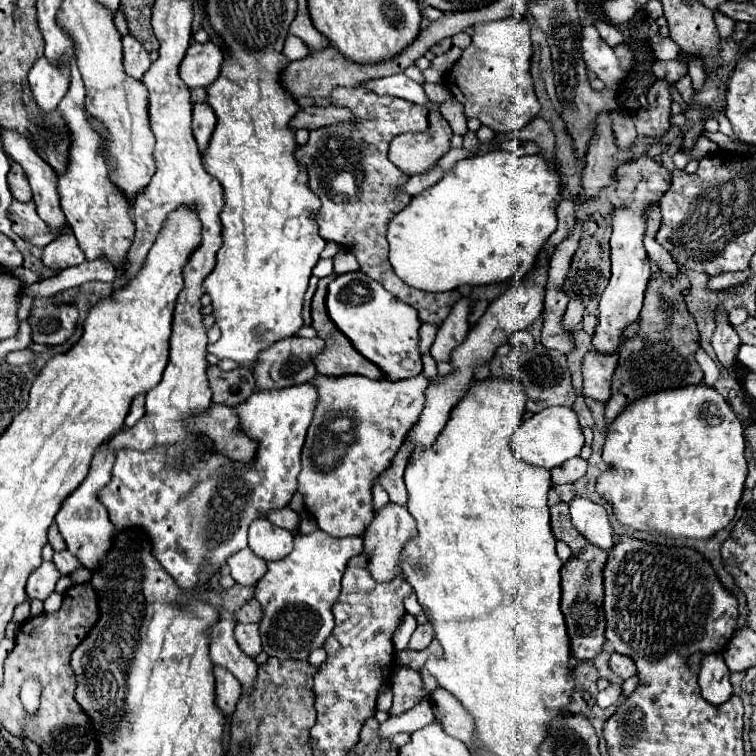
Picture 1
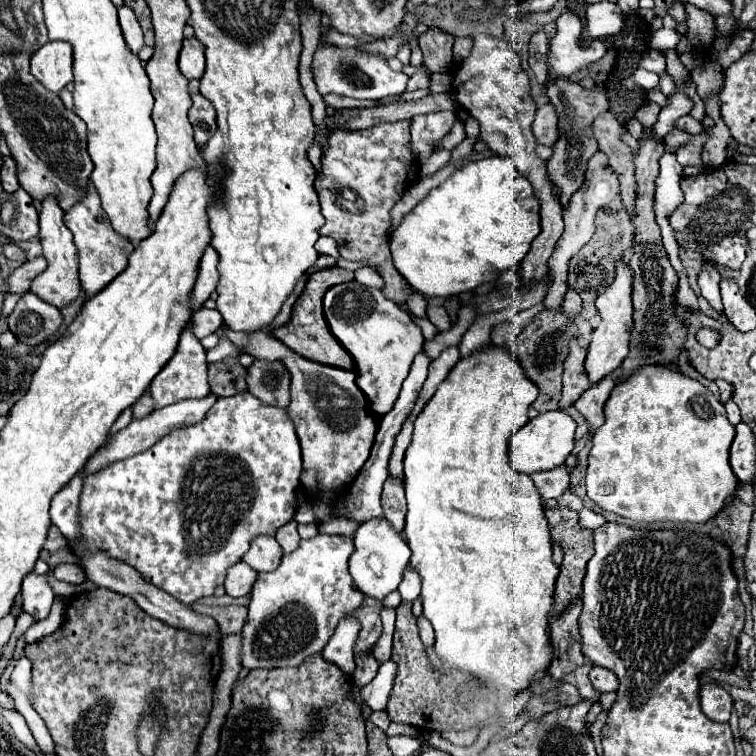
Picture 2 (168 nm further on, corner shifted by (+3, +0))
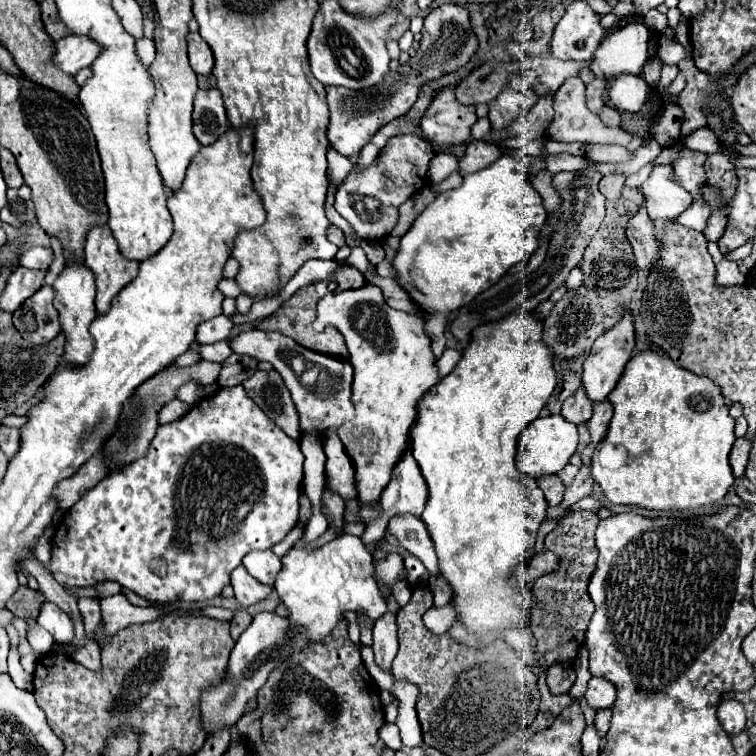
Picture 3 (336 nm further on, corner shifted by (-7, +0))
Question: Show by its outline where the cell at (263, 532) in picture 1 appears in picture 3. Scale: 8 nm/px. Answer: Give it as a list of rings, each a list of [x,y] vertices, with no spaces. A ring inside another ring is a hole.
[[[256,550],[244,556],[244,566],[256,580],[272,586],[276,580],[276,574],[282,568],[282,562],[272,550]]]

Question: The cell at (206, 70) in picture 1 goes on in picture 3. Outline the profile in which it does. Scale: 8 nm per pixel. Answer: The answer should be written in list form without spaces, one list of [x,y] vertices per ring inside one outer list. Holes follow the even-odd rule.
[[[190,32],[186,36],[186,42],[188,42],[188,60],[190,60],[192,70],[196,74],[210,76],[212,68],[214,68],[214,56],[212,56],[212,50],[206,44],[206,40],[198,32]]]

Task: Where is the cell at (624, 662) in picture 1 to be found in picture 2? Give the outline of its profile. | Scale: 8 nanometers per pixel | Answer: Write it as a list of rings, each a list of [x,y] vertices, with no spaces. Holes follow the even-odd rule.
[[[598,666],[590,670],[590,682],[598,692],[614,692],[618,688],[618,678],[614,676],[614,672]]]

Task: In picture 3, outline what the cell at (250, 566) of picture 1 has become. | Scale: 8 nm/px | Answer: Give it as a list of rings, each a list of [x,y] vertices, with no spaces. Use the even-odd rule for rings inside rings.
[[[238,566],[232,572],[232,582],[230,584],[234,588],[236,602],[242,604],[242,606],[256,604],[256,602],[260,602],[262,598],[266,598],[272,592],[272,586],[266,586],[266,584],[258,582],[256,578],[252,578],[244,566]]]

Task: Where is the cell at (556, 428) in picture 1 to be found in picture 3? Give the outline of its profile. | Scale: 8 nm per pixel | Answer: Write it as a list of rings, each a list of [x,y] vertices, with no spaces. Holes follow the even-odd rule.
[[[550,414],[546,418],[532,420],[520,434],[518,439],[518,450],[516,452],[516,468],[520,468],[524,474],[538,478],[546,474],[560,472],[570,456],[576,452],[578,444],[578,430],[568,420],[564,420],[560,414]]]

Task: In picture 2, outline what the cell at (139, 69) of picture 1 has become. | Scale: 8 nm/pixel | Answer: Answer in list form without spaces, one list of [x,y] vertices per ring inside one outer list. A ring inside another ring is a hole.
[[[122,6],[122,8],[118,8],[118,18],[120,18],[120,26],[122,26],[126,44],[130,46],[132,54],[138,54],[144,46],[144,40],[142,40],[142,28],[140,28],[134,12],[128,6]]]

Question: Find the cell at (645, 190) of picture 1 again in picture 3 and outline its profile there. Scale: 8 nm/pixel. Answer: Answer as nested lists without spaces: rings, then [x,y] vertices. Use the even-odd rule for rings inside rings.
[[[626,312],[624,318],[608,332],[604,332],[600,338],[596,338],[590,356],[584,362],[582,370],[582,386],[586,390],[586,396],[592,402],[602,402],[608,398],[608,394],[616,388],[616,382],[620,380],[626,362],[630,360],[634,350],[634,326],[632,326],[632,316]]]

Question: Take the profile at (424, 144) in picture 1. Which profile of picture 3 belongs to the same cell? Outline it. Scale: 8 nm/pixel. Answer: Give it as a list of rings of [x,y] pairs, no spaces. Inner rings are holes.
[[[452,88],[440,92],[426,112],[440,112],[424,114],[420,120],[420,128],[428,132],[428,138],[436,144],[466,144],[470,140],[470,128],[478,120],[476,108],[460,104]]]

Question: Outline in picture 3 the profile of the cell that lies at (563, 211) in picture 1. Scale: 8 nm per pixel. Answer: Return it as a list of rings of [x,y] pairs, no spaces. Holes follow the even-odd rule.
[[[572,76],[564,80],[564,84],[554,94],[554,120],[548,126],[548,134],[552,140],[558,142],[584,142],[584,144],[620,144],[626,146],[632,140],[632,134],[620,130],[620,128],[608,128],[604,126],[596,114],[592,114],[586,106],[584,96],[584,82],[578,76]]]

